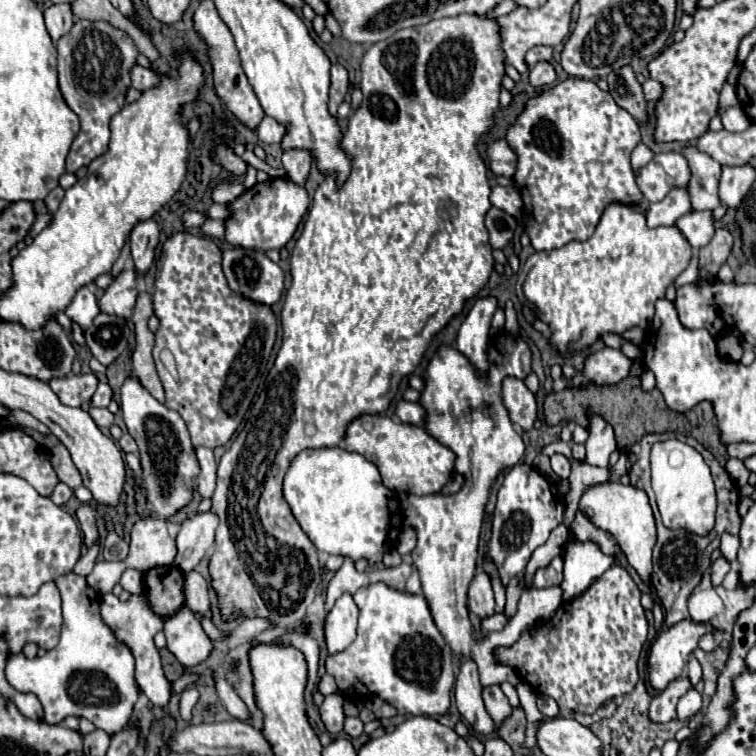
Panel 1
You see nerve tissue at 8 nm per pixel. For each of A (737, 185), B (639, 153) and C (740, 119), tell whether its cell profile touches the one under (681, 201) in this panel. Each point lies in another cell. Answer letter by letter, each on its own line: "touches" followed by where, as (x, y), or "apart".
A: apart
B: apart
C: apart

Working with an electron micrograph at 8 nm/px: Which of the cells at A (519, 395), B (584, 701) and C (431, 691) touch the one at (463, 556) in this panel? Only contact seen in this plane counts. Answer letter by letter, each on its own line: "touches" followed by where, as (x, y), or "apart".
A: touches (500, 392)
B: touches (518, 639)
C: touches (436, 625)

